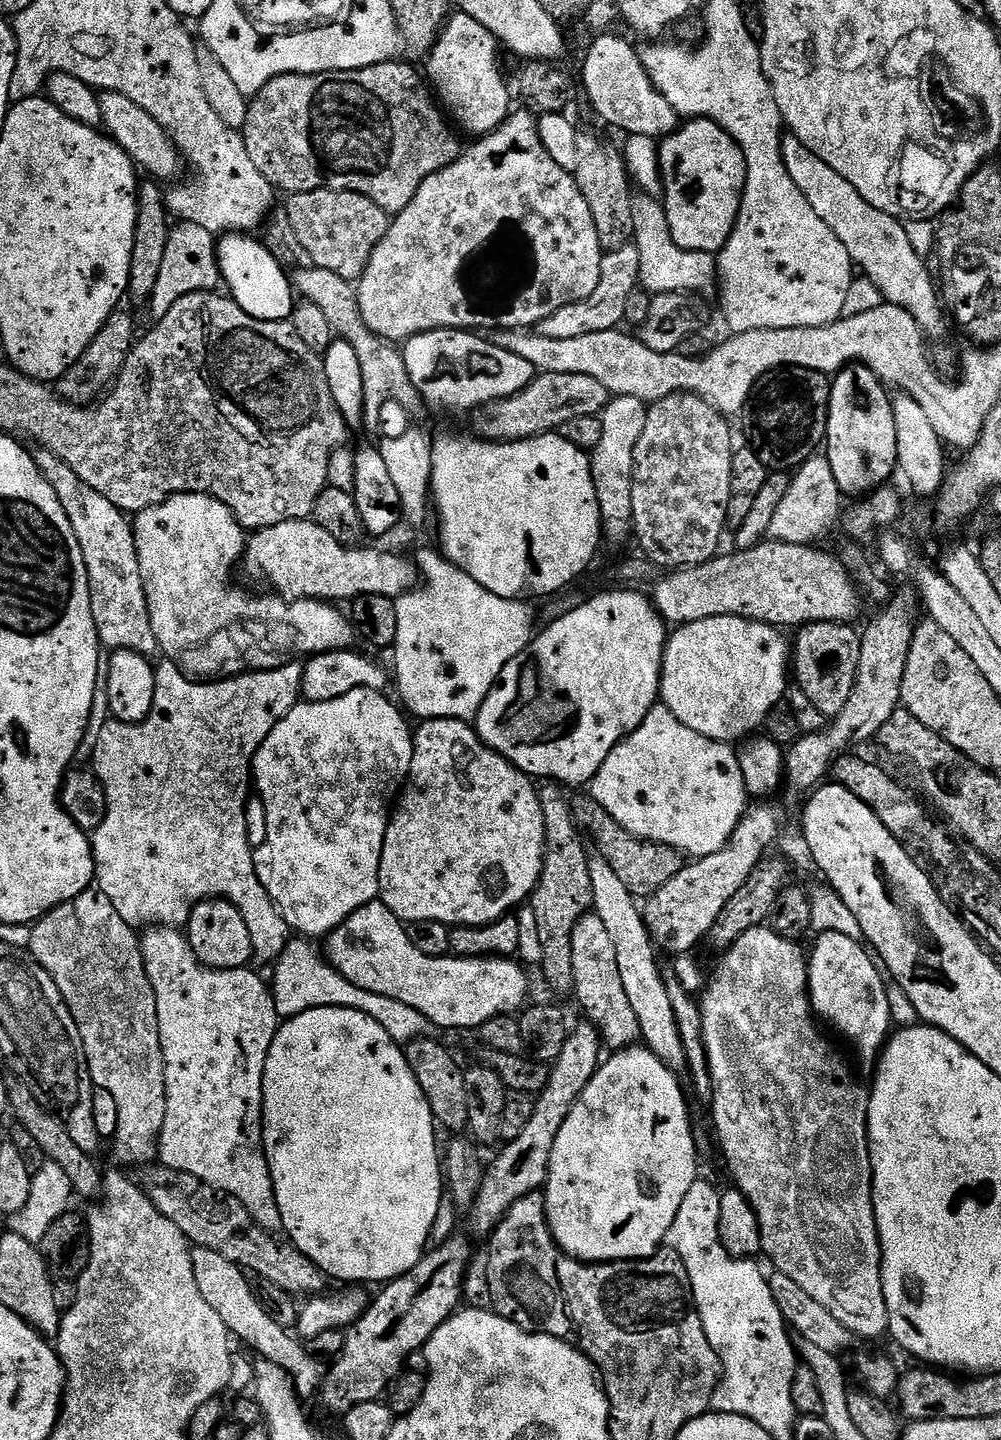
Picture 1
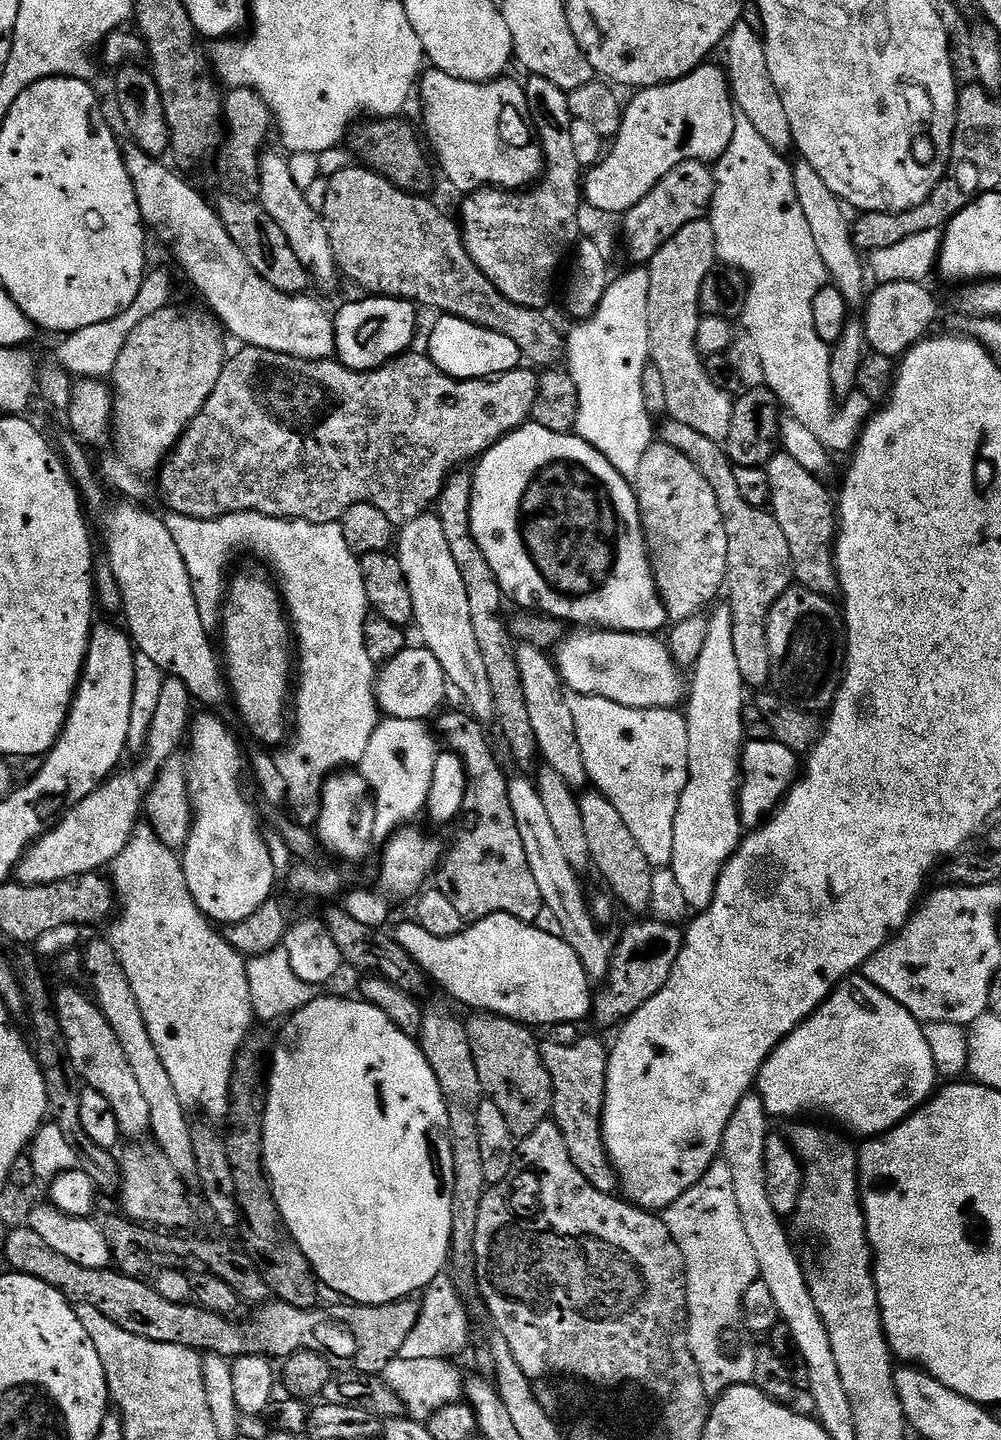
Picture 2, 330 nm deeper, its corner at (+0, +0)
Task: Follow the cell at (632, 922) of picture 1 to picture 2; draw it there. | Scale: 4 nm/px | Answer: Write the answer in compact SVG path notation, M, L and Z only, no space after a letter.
M521 643L516 649L518 674L522 674L522 694L526 694L526 711L530 713L530 726L534 726L534 738L543 763L560 774L573 790L580 790L589 783L586 762L582 762L582 746L578 746L578 730L574 730L574 714L570 714L564 681L557 672L553 657L545 649Z

